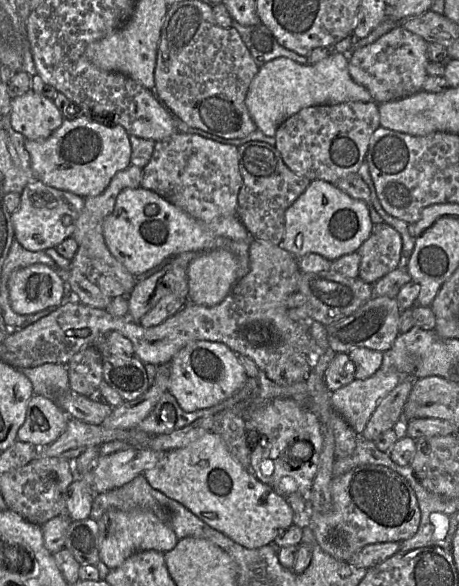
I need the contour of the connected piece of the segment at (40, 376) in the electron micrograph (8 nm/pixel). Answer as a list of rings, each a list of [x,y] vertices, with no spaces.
[[[47,363],[18,370],[31,380],[35,395],[41,395],[54,401],[55,395],[71,390],[68,364]]]

